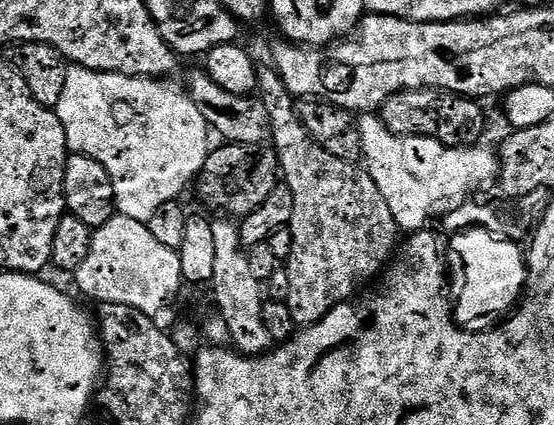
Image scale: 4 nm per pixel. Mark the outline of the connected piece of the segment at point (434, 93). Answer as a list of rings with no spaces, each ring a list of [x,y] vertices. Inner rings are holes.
[[[406,88],[383,103],[381,119],[389,131],[398,136],[433,138],[451,148],[465,148],[480,143],[487,120],[478,99],[444,92],[441,88]]]

